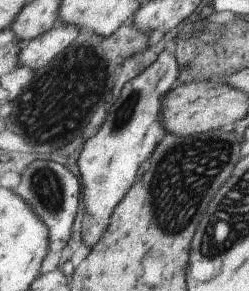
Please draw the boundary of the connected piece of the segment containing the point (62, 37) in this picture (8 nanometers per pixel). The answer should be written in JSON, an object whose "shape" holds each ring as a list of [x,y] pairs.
{"shape":[[[58,20],[55,28],[35,40],[27,40],[19,54],[18,64],[33,68],[36,73],[51,64],[59,54],[63,54],[81,36],[81,28]]]}

